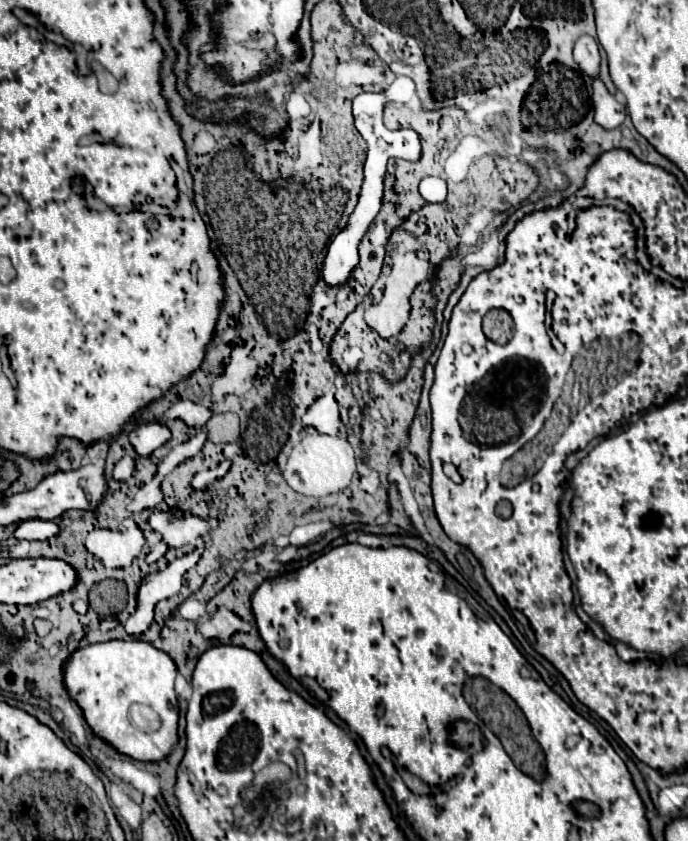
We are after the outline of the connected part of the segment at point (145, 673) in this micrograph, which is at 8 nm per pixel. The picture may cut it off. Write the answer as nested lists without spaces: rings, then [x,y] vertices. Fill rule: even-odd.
[[[106,641],[106,643],[94,643],[82,649],[76,649],[64,663],[62,669],[64,677],[62,683],[68,691],[68,695],[78,703],[78,707],[84,713],[86,723],[90,725],[92,733],[100,739],[104,739],[108,745],[112,745],[118,753],[132,757],[136,761],[160,761],[166,753],[170,753],[172,745],[178,741],[176,729],[178,729],[178,697],[174,691],[174,679],[176,679],[176,665],[174,661],[160,649],[156,649],[152,643],[146,641]],[[132,703],[150,705],[162,719],[162,727],[152,733],[140,733],[134,729],[128,721],[128,709]]]

